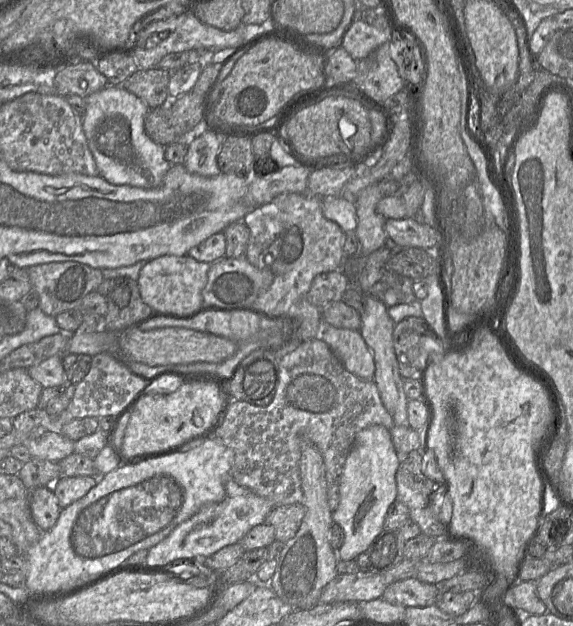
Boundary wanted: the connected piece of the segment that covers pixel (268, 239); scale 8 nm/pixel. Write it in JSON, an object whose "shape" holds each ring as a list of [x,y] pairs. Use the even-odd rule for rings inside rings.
{"shape":[[[284,193],[275,199],[273,199],[270,203],[262,205],[254,210],[250,211],[245,215],[243,218],[244,223],[250,229],[250,238],[247,245],[247,249],[245,252],[245,258],[251,263],[253,266],[259,269],[269,269],[273,275],[274,279],[271,286],[262,294],[260,294],[251,304],[250,307],[243,307],[243,308],[251,308],[254,311],[260,312],[270,317],[278,317],[279,315],[288,313],[291,306],[298,301],[300,298],[306,296],[307,292],[311,287],[311,283],[313,279],[320,273],[329,272],[341,269],[345,263],[345,254],[344,254],[344,241],[345,241],[345,232],[340,228],[338,224],[335,222],[328,220],[322,212],[322,197],[317,197],[311,195],[310,193]]]}

